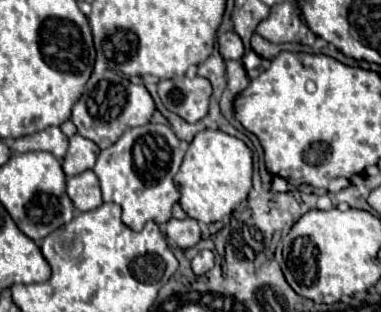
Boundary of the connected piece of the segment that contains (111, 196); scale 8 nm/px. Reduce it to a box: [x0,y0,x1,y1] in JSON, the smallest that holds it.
[93,124,183,232]

